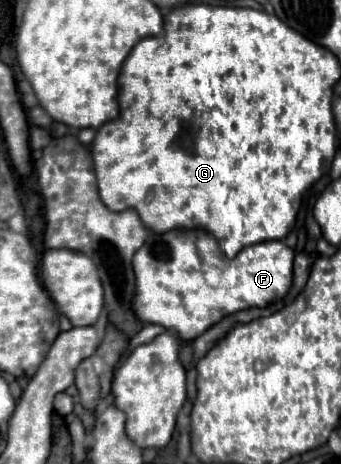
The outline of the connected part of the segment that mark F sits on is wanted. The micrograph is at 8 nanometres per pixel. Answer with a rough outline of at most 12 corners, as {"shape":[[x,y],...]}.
{"shape":[[203,229],[133,257],[135,317],[193,341],[289,293],[283,241],[221,253]]}

